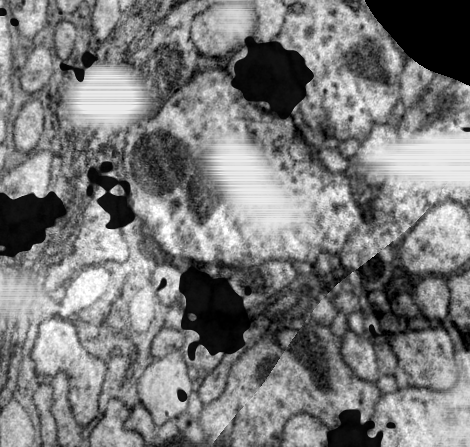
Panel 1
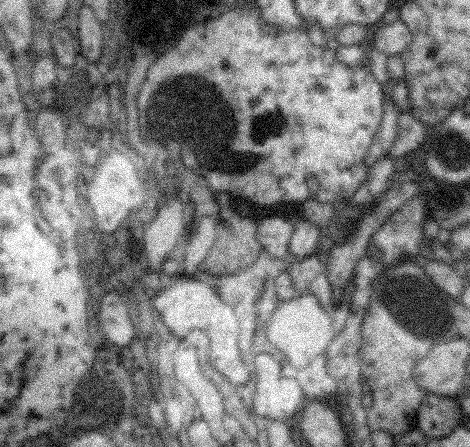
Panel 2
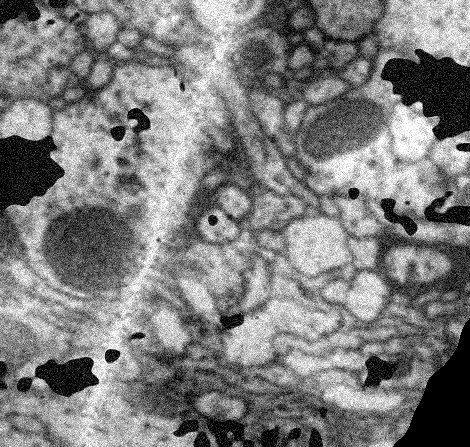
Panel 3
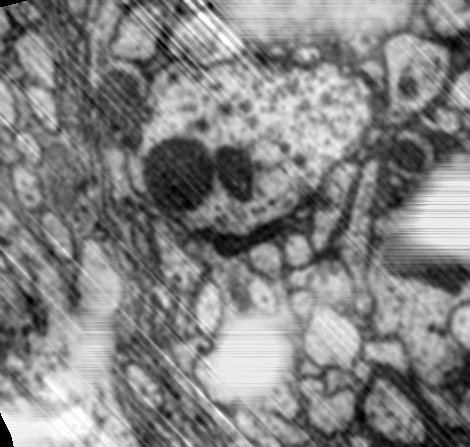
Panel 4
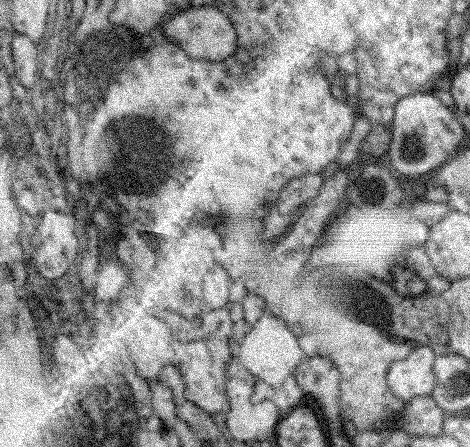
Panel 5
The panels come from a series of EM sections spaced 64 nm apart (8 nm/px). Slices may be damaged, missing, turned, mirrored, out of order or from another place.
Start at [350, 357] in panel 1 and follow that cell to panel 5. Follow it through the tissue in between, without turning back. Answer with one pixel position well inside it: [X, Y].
[405, 283]

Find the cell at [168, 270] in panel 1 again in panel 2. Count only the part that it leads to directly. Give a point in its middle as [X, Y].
[275, 232]

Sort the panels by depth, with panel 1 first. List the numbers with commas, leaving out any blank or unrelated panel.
1, 4, 5, 3, 2

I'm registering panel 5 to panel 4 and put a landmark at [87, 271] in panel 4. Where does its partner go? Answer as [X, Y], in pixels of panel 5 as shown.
[43, 230]

